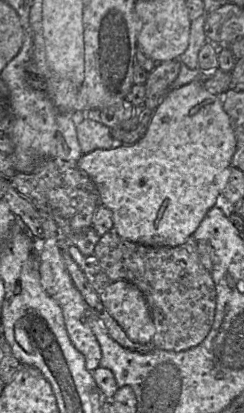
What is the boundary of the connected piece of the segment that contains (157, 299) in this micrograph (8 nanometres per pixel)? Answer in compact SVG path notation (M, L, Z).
M114 228L102 235L94 254L108 278L136 285L149 306L155 333L155 349L180 352L199 345L213 325L216 310L216 288L212 275L202 265L198 241L193 236L175 246L147 246L122 238Z

